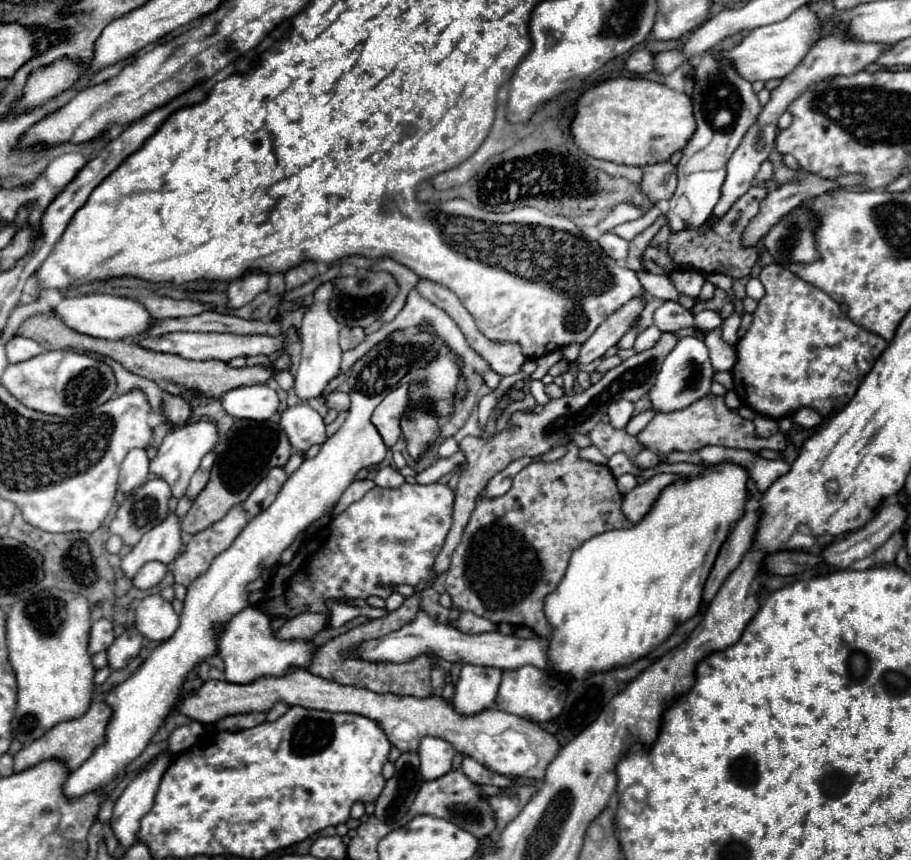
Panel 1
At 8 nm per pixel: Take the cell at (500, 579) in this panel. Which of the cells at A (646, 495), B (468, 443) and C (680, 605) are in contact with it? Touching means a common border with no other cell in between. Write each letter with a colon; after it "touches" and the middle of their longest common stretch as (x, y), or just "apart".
A: touches (623, 512)
B: touches (462, 532)
C: touches (565, 572)

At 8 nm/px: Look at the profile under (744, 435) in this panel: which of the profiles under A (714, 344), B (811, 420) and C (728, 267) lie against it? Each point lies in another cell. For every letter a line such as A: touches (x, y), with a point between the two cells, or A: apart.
A: apart
B: apart
C: apart

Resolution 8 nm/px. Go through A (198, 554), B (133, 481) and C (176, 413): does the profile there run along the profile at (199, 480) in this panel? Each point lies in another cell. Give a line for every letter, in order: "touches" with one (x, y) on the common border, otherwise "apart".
A: apart
B: apart
C: apart

